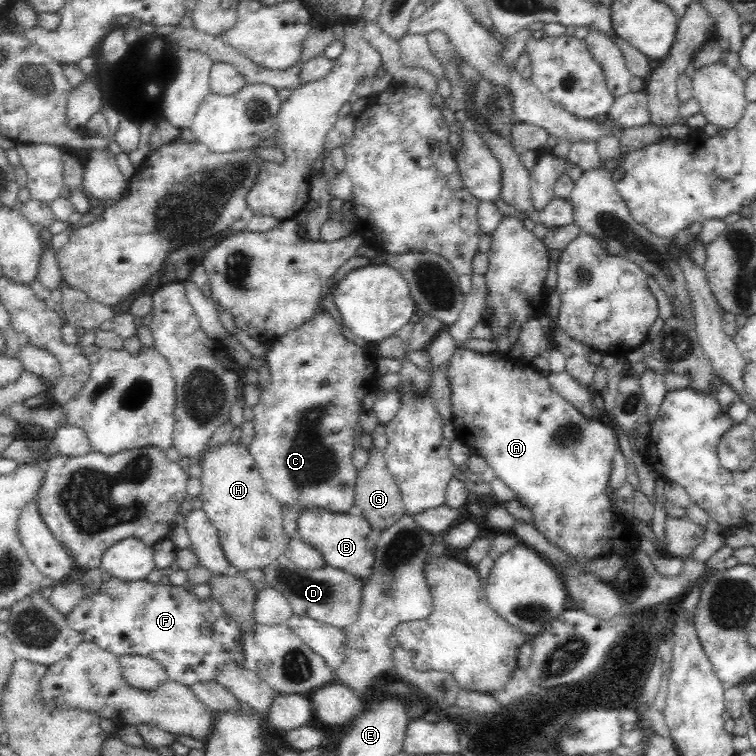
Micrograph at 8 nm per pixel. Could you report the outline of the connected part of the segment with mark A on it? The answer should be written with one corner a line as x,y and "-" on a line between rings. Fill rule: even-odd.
457,347
447,366
451,387
451,420
455,438
470,445
493,468
495,475
516,494
516,499
532,512
533,523
548,539
577,564
588,564
610,554
635,554
639,535
632,522
616,514
609,492
610,472
619,448
616,431
600,420
585,418
549,384
533,366
505,354
478,353

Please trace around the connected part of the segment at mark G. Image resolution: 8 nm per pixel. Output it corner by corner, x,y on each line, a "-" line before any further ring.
376,447
369,449
368,462
359,470
355,494
355,511
366,517
372,528
380,532
407,514
399,487
393,480
392,473
388,471
384,451

